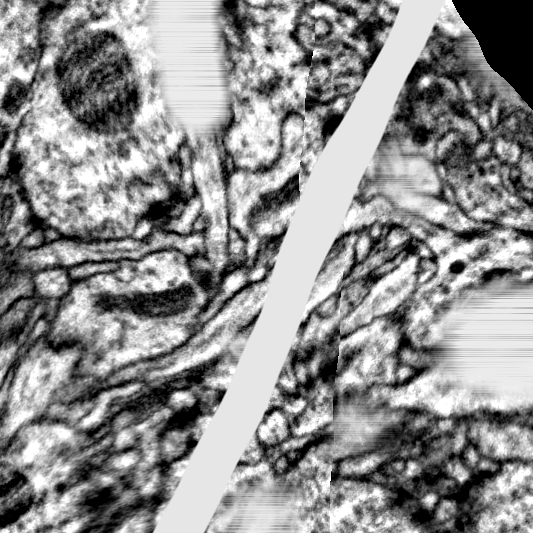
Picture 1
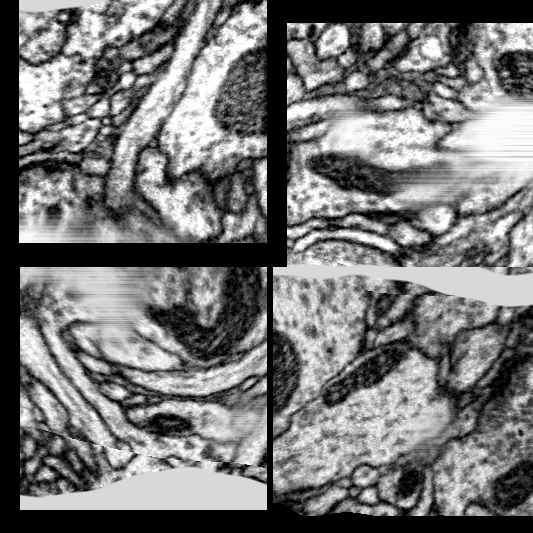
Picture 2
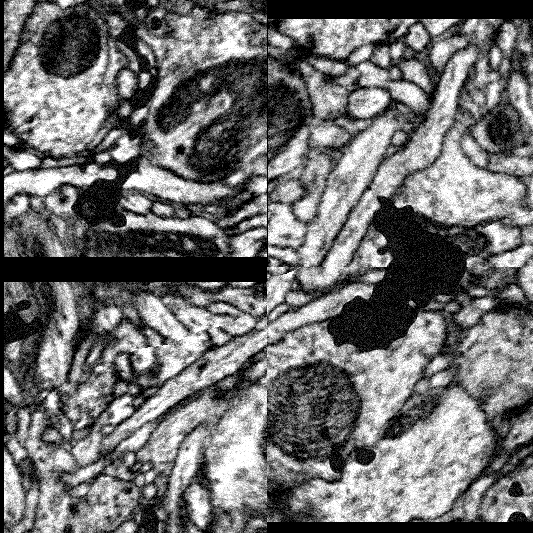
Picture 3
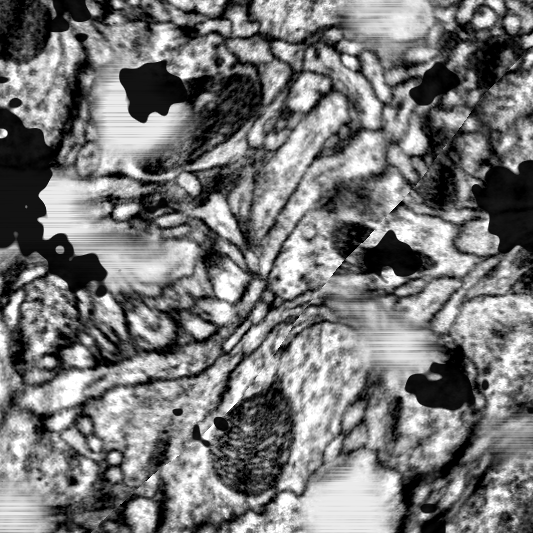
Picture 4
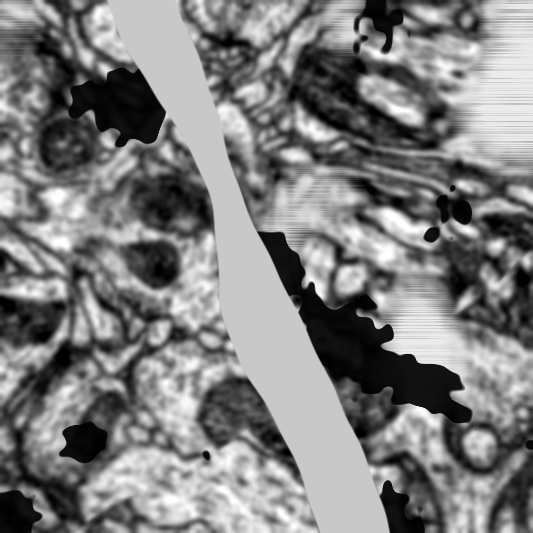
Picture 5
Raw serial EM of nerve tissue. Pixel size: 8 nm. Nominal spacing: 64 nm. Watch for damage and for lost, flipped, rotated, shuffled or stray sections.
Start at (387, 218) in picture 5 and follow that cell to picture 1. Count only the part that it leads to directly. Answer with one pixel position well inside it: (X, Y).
(236, 242)

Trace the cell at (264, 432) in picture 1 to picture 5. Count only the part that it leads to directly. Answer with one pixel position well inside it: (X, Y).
(252, 95)

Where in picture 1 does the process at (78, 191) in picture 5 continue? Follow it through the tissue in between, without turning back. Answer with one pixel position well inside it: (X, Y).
(140, 310)

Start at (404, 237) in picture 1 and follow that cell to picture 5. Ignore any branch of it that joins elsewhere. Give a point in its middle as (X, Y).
(476, 189)

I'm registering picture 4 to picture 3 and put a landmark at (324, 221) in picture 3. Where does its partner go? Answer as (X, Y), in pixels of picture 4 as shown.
(254, 217)

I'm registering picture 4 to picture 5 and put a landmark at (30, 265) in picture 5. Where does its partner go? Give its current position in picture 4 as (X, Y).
(491, 285)

